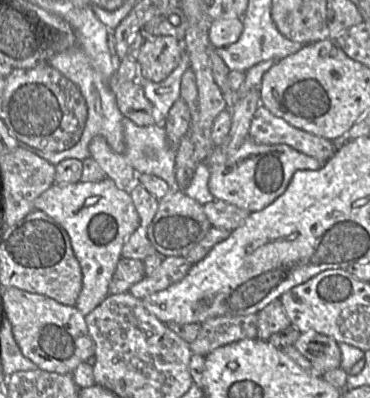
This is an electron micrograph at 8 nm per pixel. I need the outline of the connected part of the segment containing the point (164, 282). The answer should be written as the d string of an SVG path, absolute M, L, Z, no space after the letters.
M165 257L151 276L145 276L141 281L134 284L128 292L134 297L142 299L181 281L192 266L193 263L188 261L186 257Z

